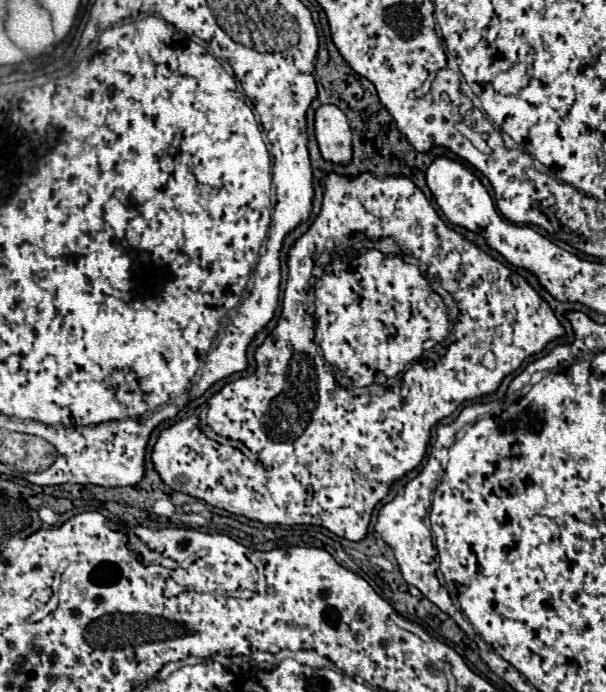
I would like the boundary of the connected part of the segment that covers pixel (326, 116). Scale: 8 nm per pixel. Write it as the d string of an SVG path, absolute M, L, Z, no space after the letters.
M321 106L315 114L315 136L325 160L347 164L351 160L351 128L337 106Z

